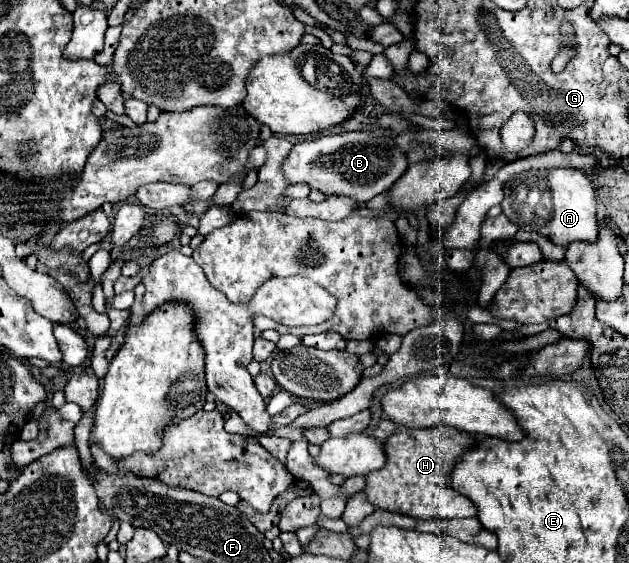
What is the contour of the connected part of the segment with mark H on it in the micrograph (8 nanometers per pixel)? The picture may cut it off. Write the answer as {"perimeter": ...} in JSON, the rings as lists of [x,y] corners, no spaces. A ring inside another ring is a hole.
{"perimeter":[[[448,426],[410,430],[400,428],[384,442],[388,462],[384,468],[366,474],[366,496],[382,510],[412,518],[474,518],[476,506],[452,488],[452,468],[476,444],[476,436]]]}

